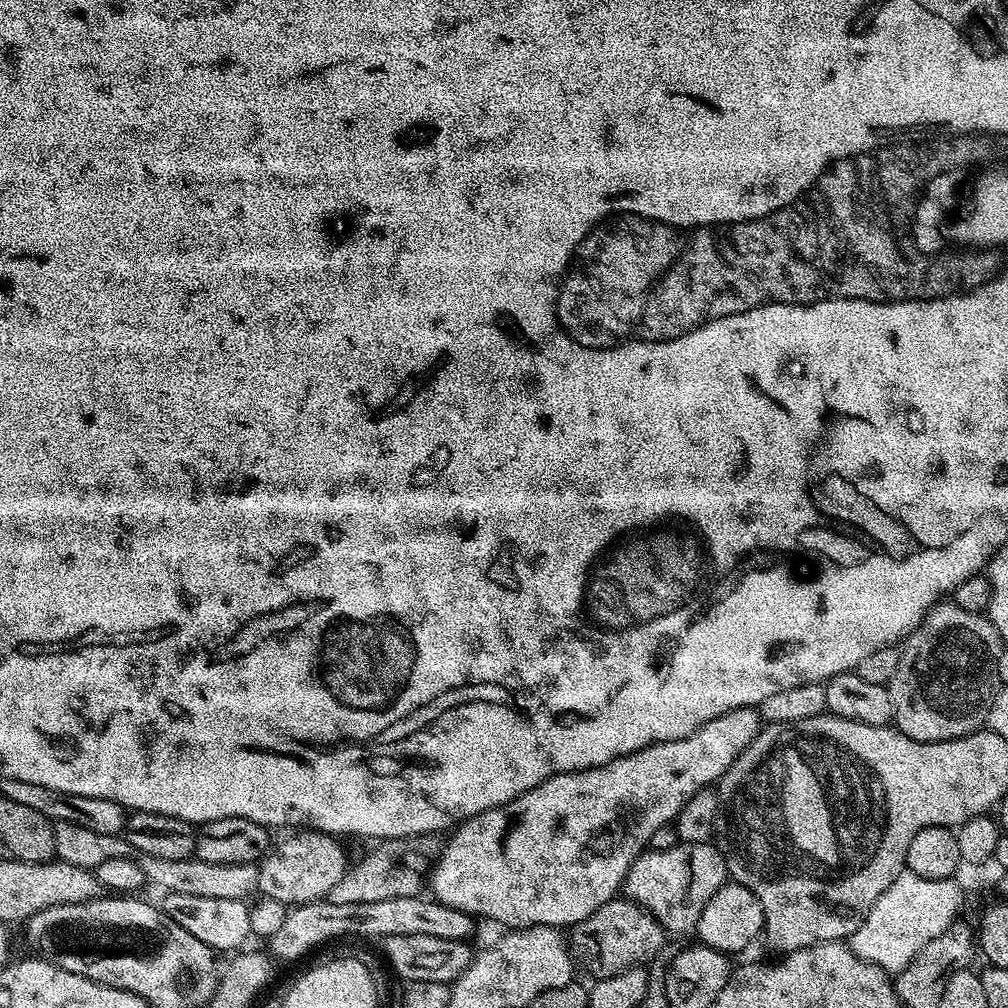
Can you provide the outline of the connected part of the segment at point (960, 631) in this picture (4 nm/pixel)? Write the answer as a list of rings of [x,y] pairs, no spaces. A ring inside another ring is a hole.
[[[941,602],[931,608],[923,622],[908,635],[899,649],[900,657],[893,678],[886,685],[892,703],[894,726],[918,742],[956,740],[985,727],[988,711],[993,711],[998,691],[998,654],[1002,641],[992,621],[984,614],[970,614],[954,602]]]

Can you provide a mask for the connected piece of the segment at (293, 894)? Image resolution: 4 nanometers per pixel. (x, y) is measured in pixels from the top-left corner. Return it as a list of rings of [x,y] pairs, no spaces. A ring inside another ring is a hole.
[[[296,830],[285,840],[275,841],[274,847],[263,860],[259,861],[256,886],[260,896],[269,896],[285,906],[309,904],[312,900],[327,897],[337,884],[338,878],[348,871],[350,859],[344,853],[339,839],[331,832]]]

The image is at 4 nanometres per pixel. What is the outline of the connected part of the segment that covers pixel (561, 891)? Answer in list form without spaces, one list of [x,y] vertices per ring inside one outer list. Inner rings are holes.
[[[739,708],[738,710],[730,710],[725,716],[719,716],[710,722],[706,722],[697,732],[681,740],[651,744],[642,750],[626,754],[622,758],[614,758],[597,768],[587,768],[581,772],[560,772],[557,776],[552,776],[550,779],[542,781],[538,786],[534,786],[534,790],[514,798],[509,804],[491,808],[463,821],[449,835],[453,836],[449,838],[448,845],[445,848],[443,845],[439,849],[438,855],[430,868],[431,895],[440,903],[446,906],[454,906],[463,912],[469,912],[474,917],[483,918],[485,916],[488,920],[497,920],[498,923],[505,924],[503,927],[508,930],[533,928],[539,924],[545,924],[551,928],[560,928],[561,926],[571,926],[582,922],[586,918],[590,918],[590,914],[594,914],[594,910],[598,910],[598,906],[610,902],[617,895],[632,861],[636,860],[641,852],[648,848],[650,834],[654,834],[654,830],[658,830],[658,826],[672,824],[677,814],[682,810],[684,803],[690,798],[694,798],[696,792],[715,785],[720,777],[726,774],[728,767],[736,761],[738,754],[742,754],[742,750],[746,750],[746,746],[750,746],[750,742],[760,731],[762,731],[762,721],[759,711],[756,708]]]

